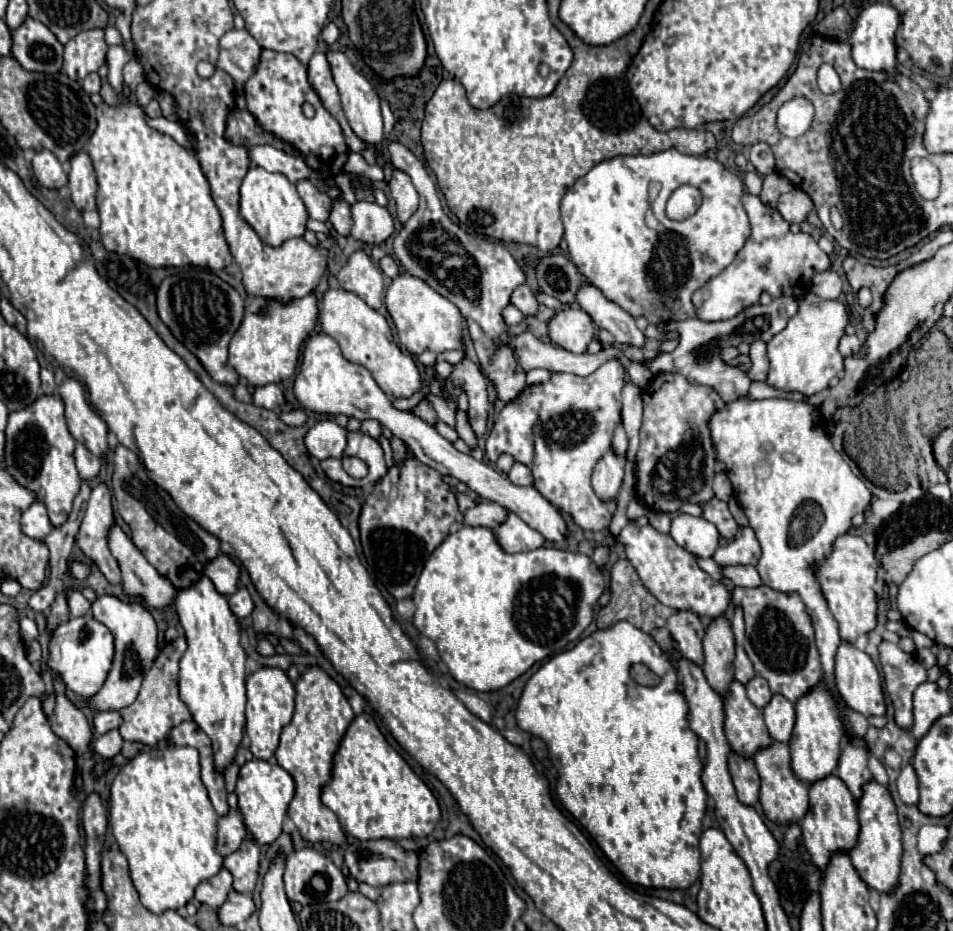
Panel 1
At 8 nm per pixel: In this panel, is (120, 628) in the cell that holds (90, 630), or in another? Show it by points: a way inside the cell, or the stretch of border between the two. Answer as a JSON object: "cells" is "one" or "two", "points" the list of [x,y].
{"cells":"two","points":[[88,699],[91,696],[95,696],[104,686],[114,658],[114,638],[111,631],[104,624],[90,617],[89,614]]}

